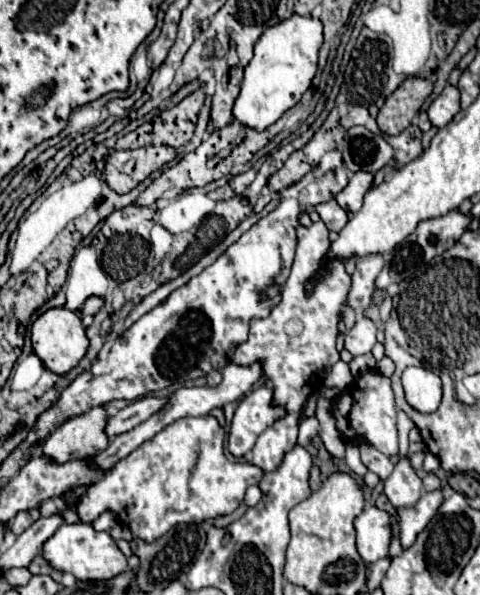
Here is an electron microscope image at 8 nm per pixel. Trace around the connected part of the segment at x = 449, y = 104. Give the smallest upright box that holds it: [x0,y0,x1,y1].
[427,85,459,127]

